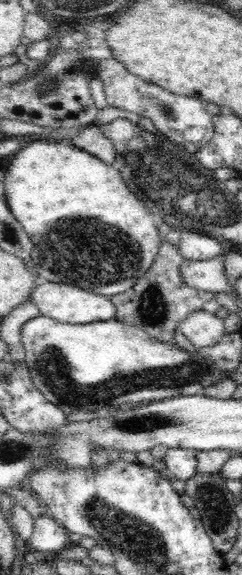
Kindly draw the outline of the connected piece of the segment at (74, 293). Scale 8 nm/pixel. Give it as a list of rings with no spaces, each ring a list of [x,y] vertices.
[[[41,280],[31,293],[31,302],[45,315],[59,323],[70,323],[73,325],[85,325],[95,321],[109,321],[116,317],[116,305],[104,295],[97,295],[85,291],[71,284],[53,283],[49,280]]]

